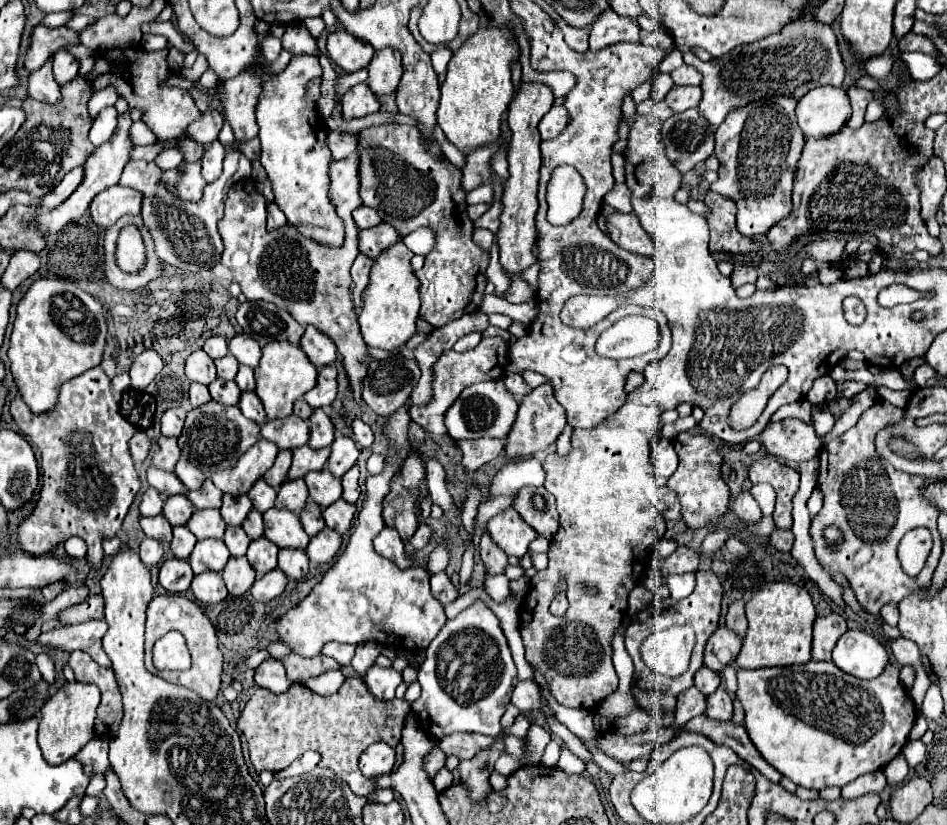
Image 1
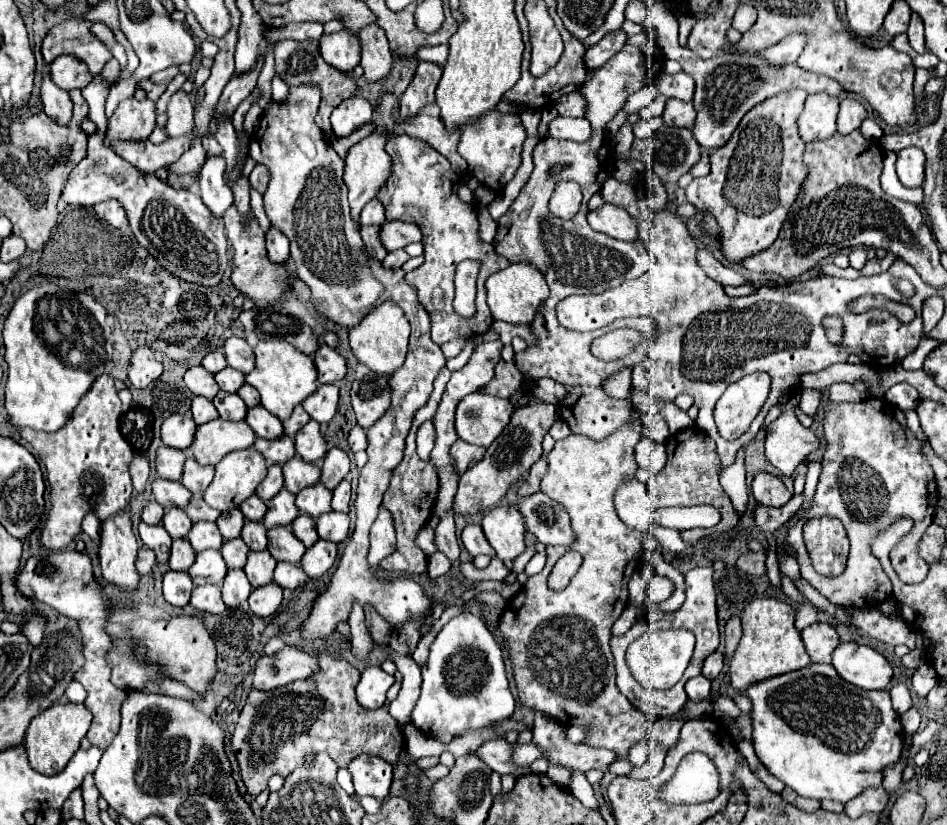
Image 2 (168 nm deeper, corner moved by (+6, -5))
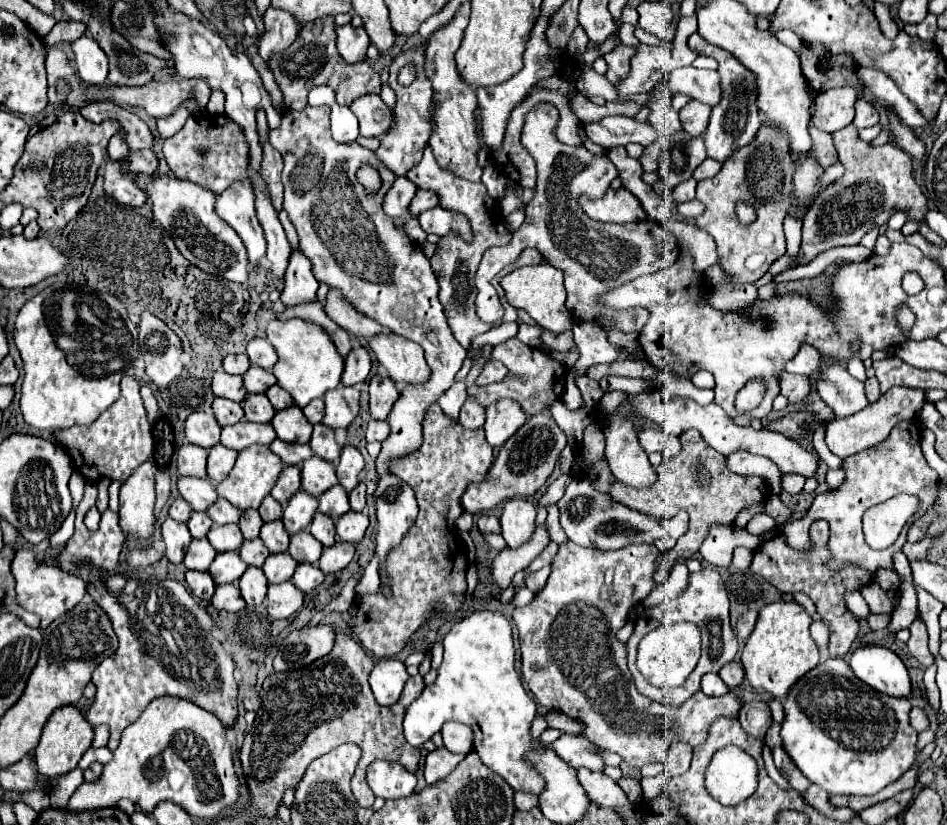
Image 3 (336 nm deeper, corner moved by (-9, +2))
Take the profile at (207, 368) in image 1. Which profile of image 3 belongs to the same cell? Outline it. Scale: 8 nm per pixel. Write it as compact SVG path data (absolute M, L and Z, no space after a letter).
M215 371L211 389L215 397L225 397L237 403L241 403L243 397L247 395L247 389L243 387L243 379L239 375L229 375L225 371Z

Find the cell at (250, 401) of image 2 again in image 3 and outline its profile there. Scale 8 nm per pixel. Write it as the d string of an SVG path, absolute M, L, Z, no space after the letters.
M271 385L271 387L265 391L265 395L267 395L267 399L271 401L271 405L273 405L275 409L283 409L283 407L293 405L291 395L289 395L285 389L281 389L279 385Z

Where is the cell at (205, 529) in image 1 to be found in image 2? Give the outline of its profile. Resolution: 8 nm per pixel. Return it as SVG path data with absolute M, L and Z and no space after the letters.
M196 522L188 534L188 542L196 552L202 550L220 550L224 544L224 538L220 536L220 530L214 522Z

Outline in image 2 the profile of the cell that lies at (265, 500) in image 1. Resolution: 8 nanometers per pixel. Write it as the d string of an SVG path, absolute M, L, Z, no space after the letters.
M254 494L254 496L250 496L248 500L242 502L240 510L244 512L246 520L250 520L250 522L260 522L260 520L264 518L264 514L266 514L266 504Z

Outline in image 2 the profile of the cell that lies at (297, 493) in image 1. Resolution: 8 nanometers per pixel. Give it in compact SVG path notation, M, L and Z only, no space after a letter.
M282 488L272 500L266 502L268 512L262 520L266 528L274 526L290 526L292 520L298 516L298 508L294 504L294 494L290 494L286 488Z

